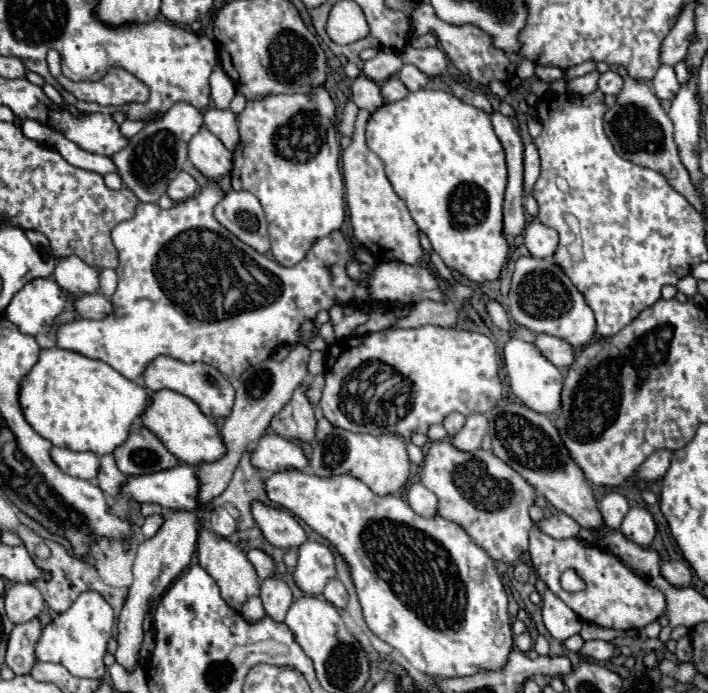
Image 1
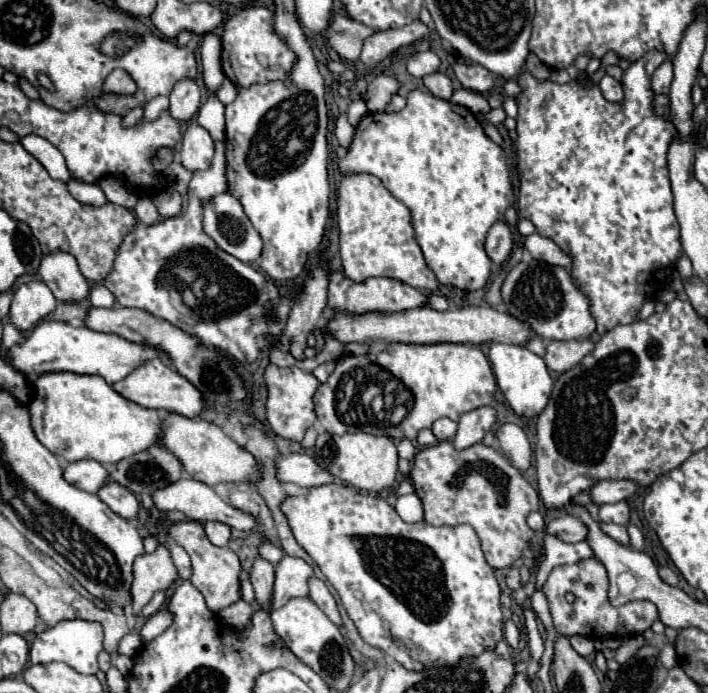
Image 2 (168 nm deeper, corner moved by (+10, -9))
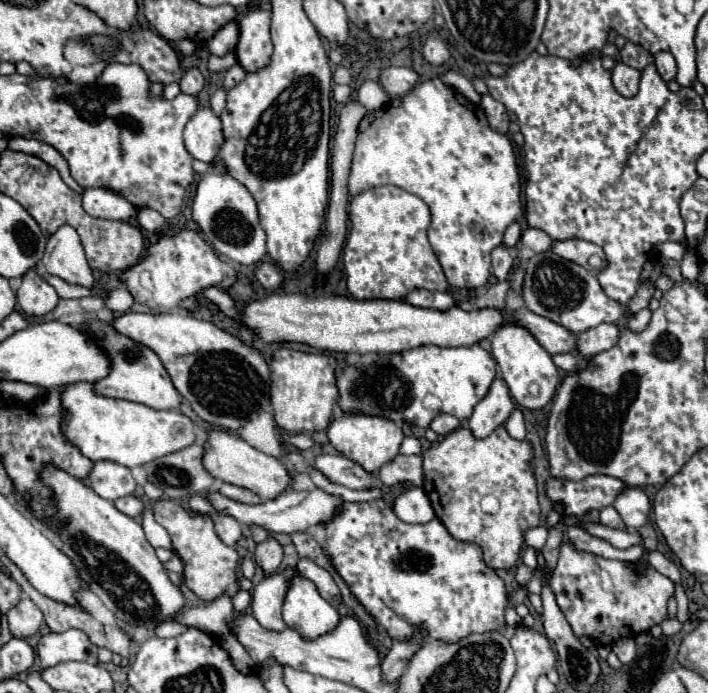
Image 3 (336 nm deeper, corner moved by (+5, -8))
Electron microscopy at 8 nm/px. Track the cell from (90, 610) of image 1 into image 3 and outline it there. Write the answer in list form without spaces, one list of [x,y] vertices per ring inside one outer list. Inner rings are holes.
[[[67,629],[63,633],[49,633],[39,639],[37,653],[41,659],[41,667],[53,667],[63,661],[85,661],[97,665],[97,645],[91,643],[85,631]]]

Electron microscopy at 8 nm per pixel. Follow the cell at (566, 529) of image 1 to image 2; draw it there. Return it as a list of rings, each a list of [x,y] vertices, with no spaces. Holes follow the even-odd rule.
[[[562,514],[562,516],[554,518],[546,526],[546,532],[564,542],[582,542],[588,536],[586,524],[582,524],[582,520],[578,520],[576,516],[570,516],[570,514]]]

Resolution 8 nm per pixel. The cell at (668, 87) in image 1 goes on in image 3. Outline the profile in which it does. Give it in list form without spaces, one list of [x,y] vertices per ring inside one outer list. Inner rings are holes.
[[[665,51],[657,53],[655,55],[655,67],[657,67],[657,71],[665,83],[673,81],[677,75],[677,63],[675,63],[675,57],[671,53],[665,53]]]

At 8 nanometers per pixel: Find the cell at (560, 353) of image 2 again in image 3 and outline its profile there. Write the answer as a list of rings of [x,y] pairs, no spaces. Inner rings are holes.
[[[603,323],[595,329],[583,331],[577,335],[577,353],[583,359],[589,359],[617,343],[619,337],[619,327],[615,323]]]

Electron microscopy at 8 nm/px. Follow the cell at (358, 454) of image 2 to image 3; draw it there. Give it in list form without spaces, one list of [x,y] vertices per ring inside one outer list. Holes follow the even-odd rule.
[[[341,415],[339,419],[331,421],[327,429],[327,437],[329,437],[329,443],[343,457],[359,463],[367,473],[377,475],[385,463],[393,461],[399,455],[403,431],[387,419],[375,419],[375,417],[365,417],[365,415]]]

